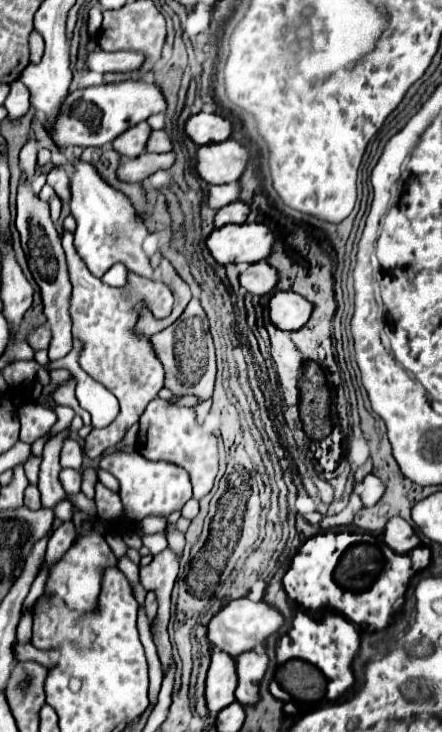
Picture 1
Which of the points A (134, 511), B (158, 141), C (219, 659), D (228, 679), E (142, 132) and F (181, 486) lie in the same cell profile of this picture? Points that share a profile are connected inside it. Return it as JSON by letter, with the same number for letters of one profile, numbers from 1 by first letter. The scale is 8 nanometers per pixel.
{"A":1,"B":2,"C":3,"D":3,"E":4,"F":1}

